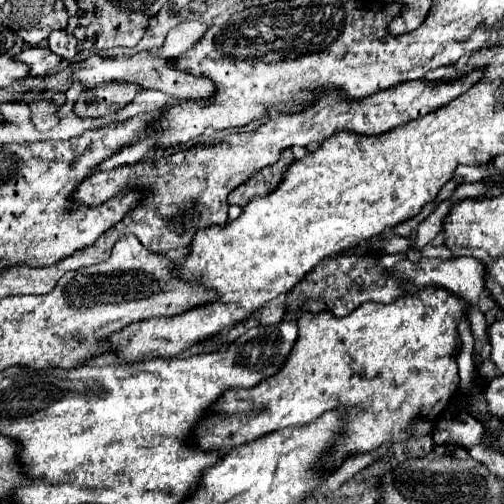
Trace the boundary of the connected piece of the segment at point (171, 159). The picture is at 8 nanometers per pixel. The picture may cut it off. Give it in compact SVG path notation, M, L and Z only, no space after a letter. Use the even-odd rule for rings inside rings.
M476 67L458 79L436 81L436 85L430 85L432 81L426 79L420 79L420 83L406 81L364 99L350 99L342 97L336 91L324 91L318 95L318 99L312 101L312 105L304 105L302 111L280 113L276 121L270 117L270 121L262 123L254 131L234 133L230 143L196 145L176 151L162 161L138 161L134 165L122 165L110 171L96 171L86 177L86 181L82 181L82 185L76 189L76 201L84 205L100 205L106 199L118 195L118 191L122 191L124 187L142 187L148 191L148 197L134 211L130 211L122 223L106 231L92 247L88 247L88 265L106 261L110 257L112 245L124 235L136 235L142 245L152 253L188 247L198 227L206 227L210 223L224 225L228 221L228 193L248 181L260 169L278 161L278 153L282 149L288 149L292 145L306 147L306 143L322 141L324 135L332 135L338 129L364 135L390 131L414 117L420 117L450 103L454 97L470 89L470 85L466 85L468 77L474 85L482 75L484 69Z

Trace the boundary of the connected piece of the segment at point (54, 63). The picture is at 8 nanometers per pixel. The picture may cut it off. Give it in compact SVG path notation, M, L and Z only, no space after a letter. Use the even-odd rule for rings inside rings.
M30 47L18 53L20 61L26 61L26 65L30 65L30 75L32 77L42 77L46 73L56 71L56 67L60 67L62 57L52 53L48 47Z

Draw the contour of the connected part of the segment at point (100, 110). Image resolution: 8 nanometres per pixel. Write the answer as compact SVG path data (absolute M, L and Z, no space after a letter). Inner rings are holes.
M108 81L94 89L84 89L80 99L72 107L74 107L74 113L82 119L88 119L88 117L96 119L110 113L118 113L128 103L132 103L140 91L142 87L136 83Z

